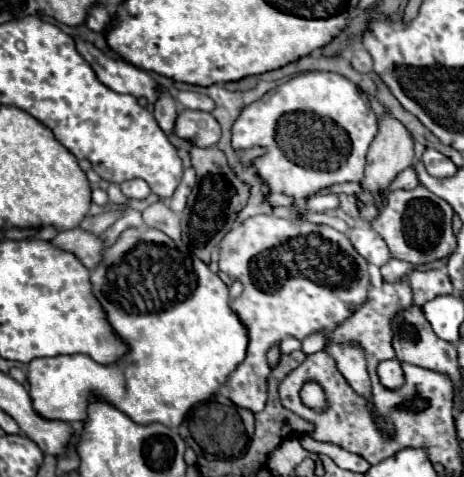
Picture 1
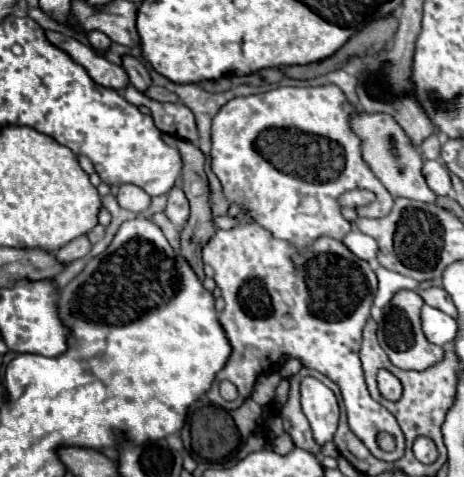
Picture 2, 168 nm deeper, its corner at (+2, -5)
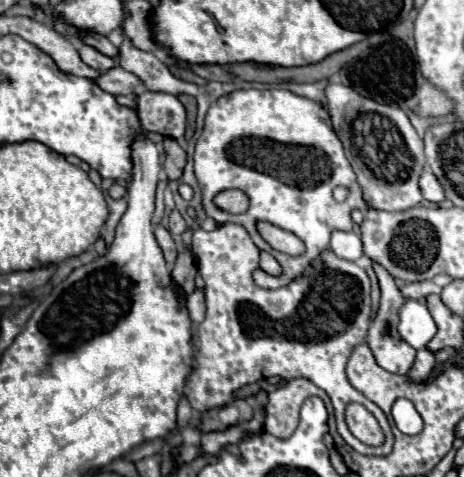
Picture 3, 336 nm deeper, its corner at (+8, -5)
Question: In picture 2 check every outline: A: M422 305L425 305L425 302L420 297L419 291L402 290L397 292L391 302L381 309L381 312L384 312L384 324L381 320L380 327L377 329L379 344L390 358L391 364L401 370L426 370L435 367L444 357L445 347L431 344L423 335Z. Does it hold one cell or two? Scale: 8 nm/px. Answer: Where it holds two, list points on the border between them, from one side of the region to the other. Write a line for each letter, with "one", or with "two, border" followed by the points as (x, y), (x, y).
A: one

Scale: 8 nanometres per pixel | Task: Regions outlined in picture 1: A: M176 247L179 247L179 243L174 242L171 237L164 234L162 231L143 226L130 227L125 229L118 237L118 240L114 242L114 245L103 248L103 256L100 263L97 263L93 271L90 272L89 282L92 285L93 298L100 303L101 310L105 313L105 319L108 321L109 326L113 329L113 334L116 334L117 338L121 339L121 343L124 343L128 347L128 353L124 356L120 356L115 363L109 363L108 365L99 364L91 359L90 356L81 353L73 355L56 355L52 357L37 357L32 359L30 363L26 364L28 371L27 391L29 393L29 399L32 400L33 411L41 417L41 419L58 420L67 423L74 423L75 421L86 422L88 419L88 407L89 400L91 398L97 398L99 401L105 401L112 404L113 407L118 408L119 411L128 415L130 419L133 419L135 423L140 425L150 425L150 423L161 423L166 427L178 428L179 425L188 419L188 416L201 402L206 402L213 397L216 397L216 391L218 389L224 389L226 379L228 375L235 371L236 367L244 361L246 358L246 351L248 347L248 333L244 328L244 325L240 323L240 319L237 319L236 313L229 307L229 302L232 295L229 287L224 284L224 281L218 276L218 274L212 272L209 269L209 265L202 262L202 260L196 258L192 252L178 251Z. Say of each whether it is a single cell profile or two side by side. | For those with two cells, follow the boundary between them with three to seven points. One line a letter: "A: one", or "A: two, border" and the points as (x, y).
A: one

